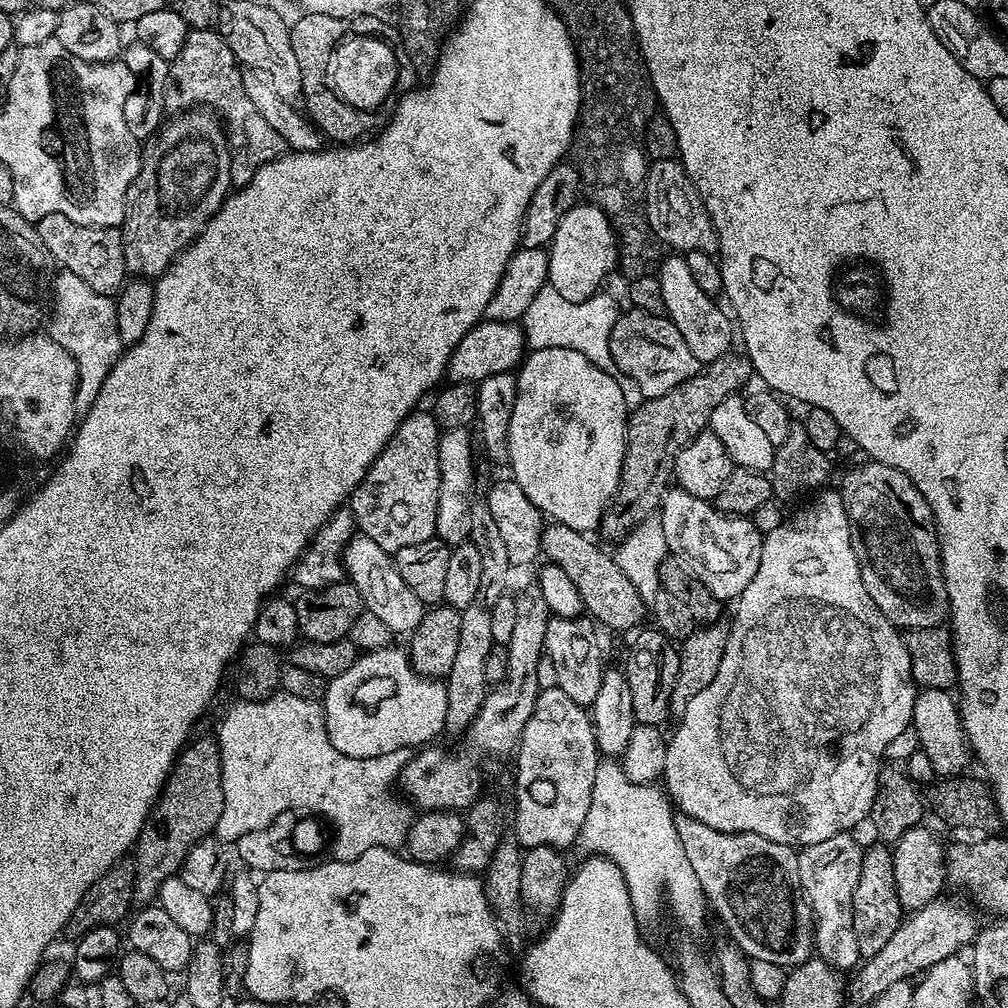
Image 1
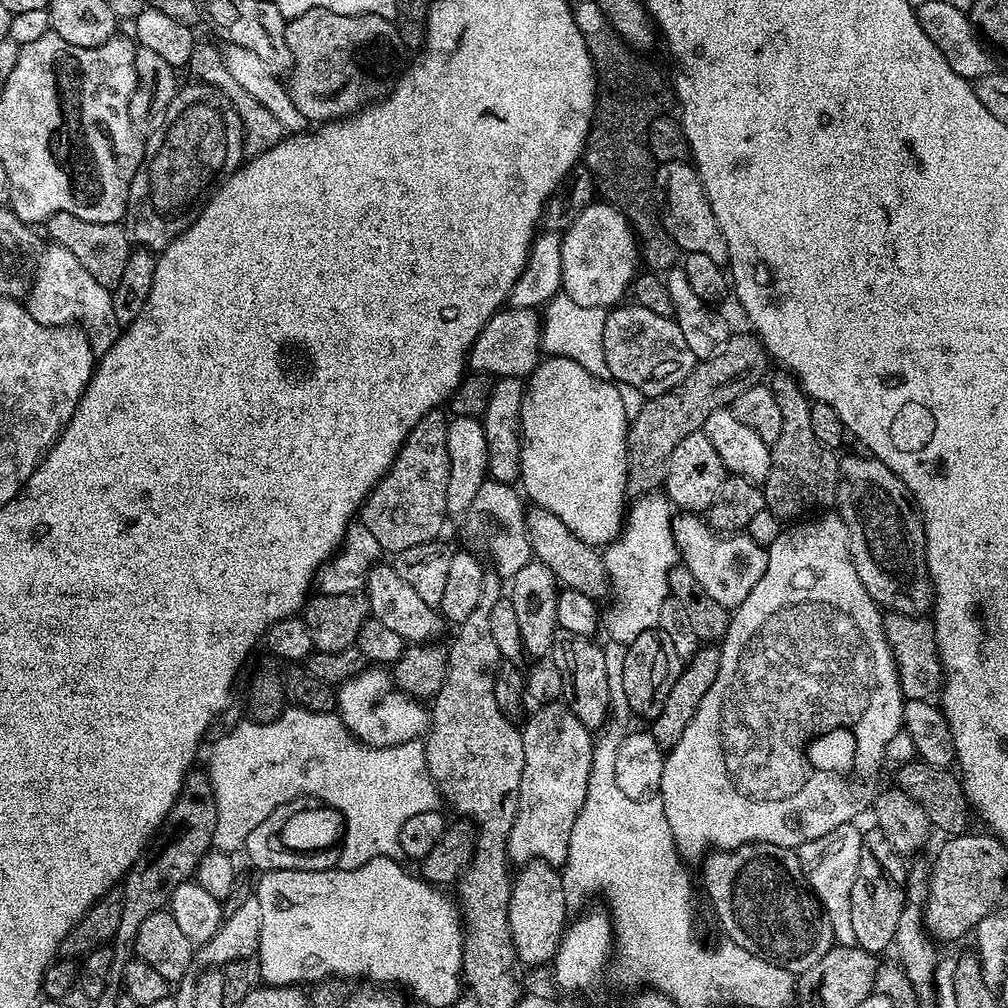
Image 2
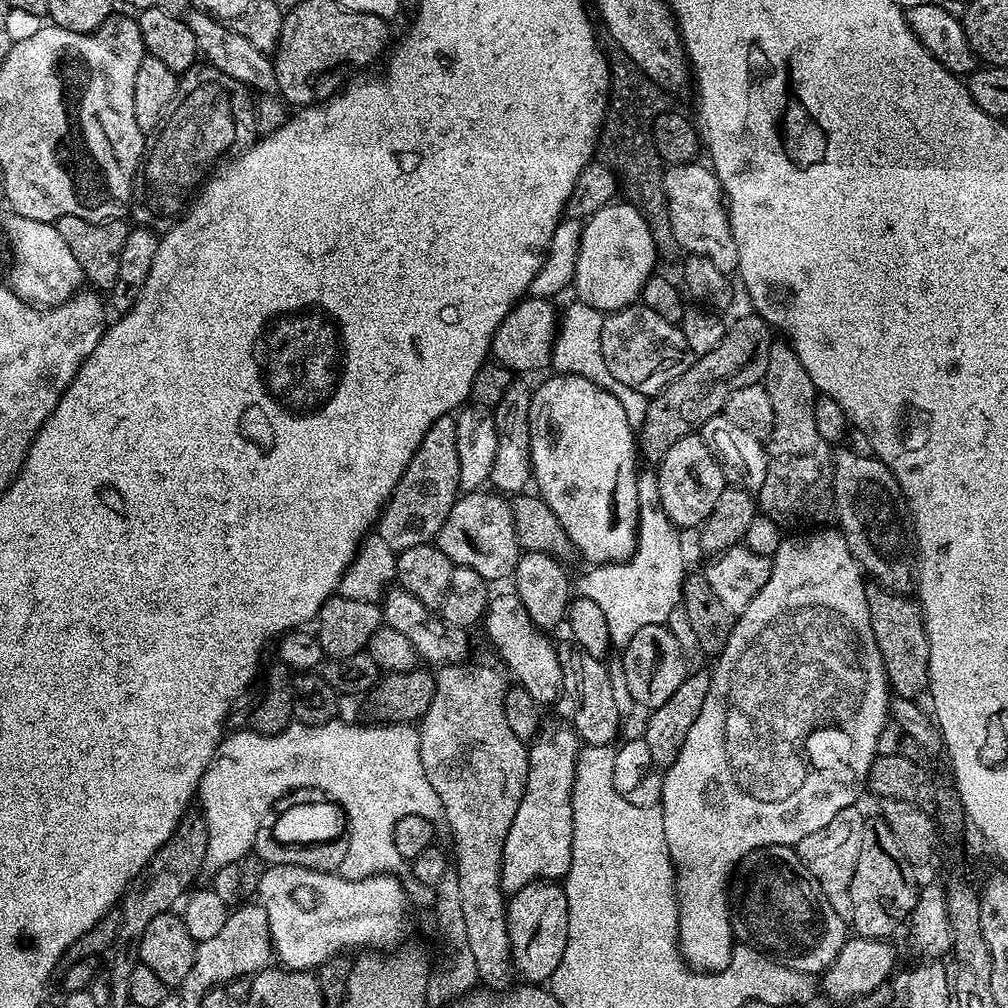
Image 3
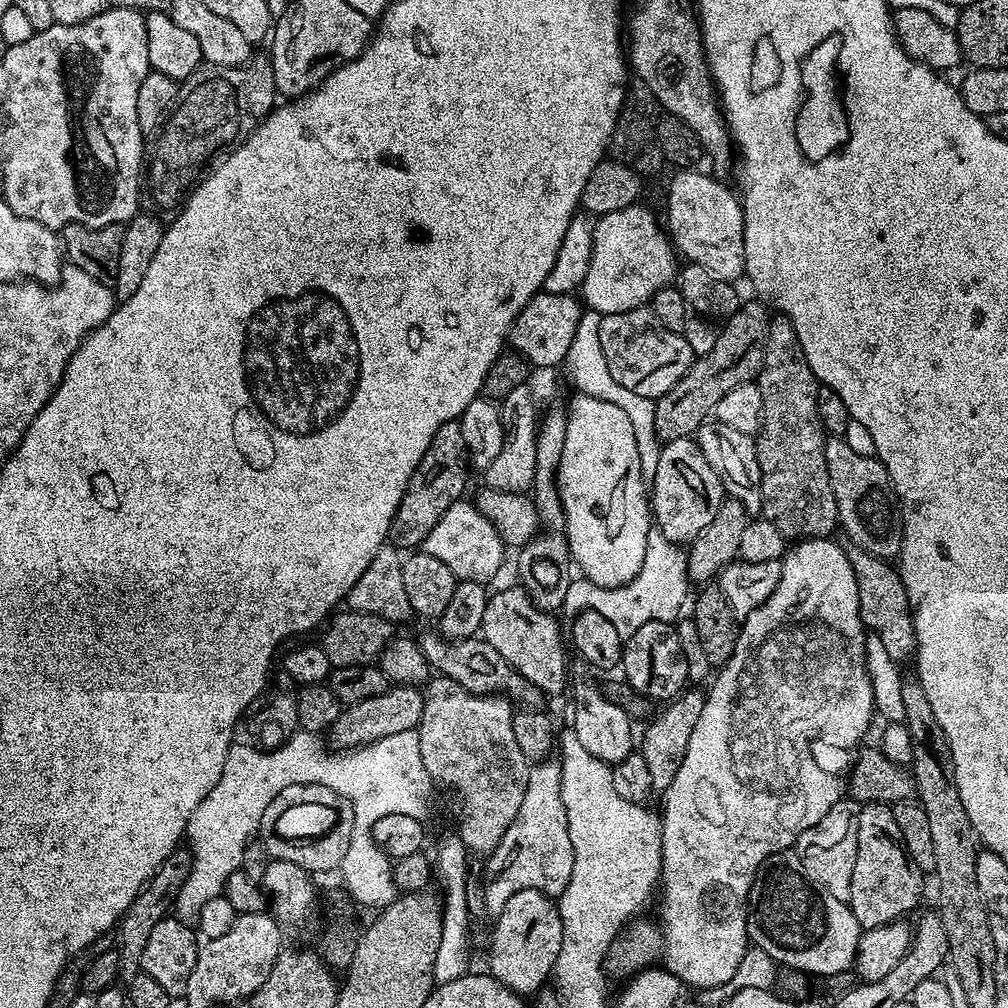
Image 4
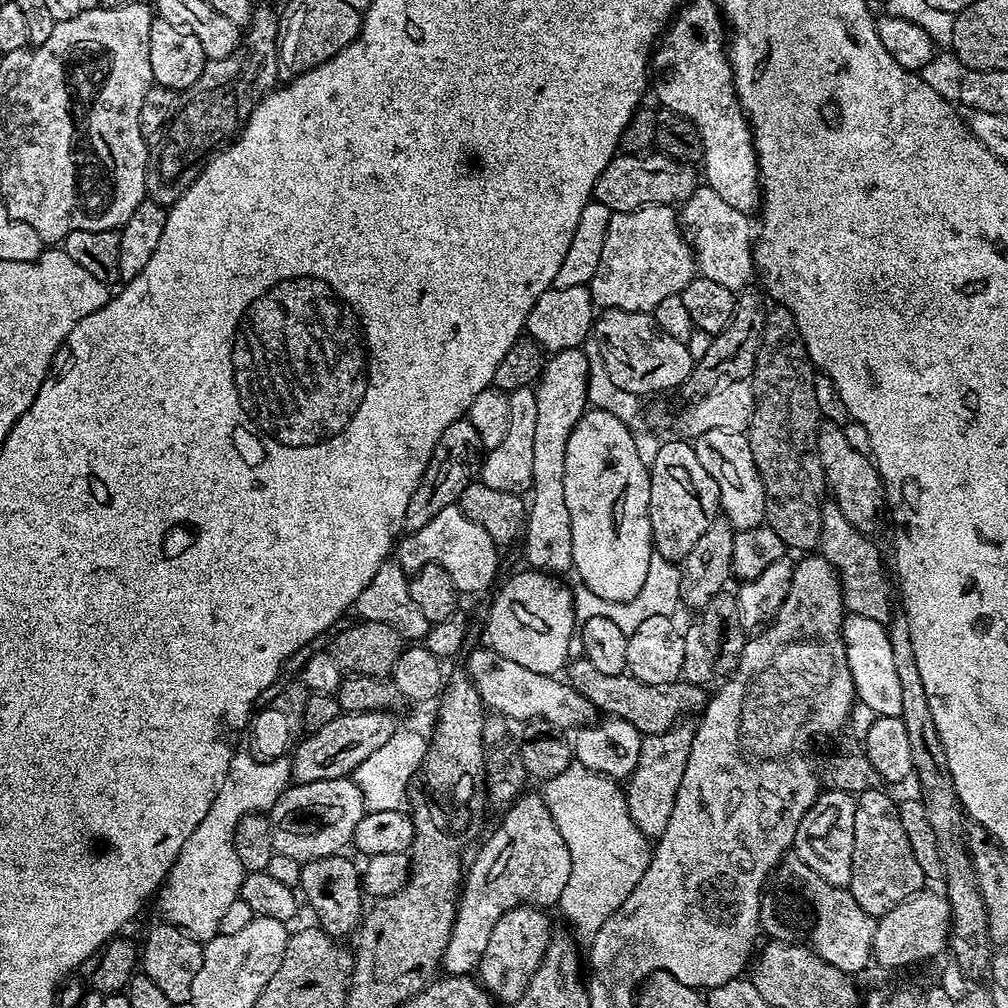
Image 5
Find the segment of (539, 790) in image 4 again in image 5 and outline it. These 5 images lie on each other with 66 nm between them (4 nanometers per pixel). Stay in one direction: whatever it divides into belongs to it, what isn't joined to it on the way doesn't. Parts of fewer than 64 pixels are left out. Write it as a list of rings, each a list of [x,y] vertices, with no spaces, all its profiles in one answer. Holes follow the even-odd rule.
[[[543,795],[523,796],[505,811],[509,812],[501,818],[492,837],[481,846],[472,865],[469,868],[467,865],[466,875],[462,880],[460,904],[456,908],[456,921],[442,961],[443,971],[447,975],[466,976],[479,969],[482,954],[486,954],[486,942],[490,942],[490,934],[494,926],[498,926],[498,918],[502,918],[502,914],[521,906],[551,909],[551,904],[552,907],[559,905],[562,890],[566,890],[566,881],[570,878],[570,850],[566,850],[566,842],[562,842],[562,834],[558,834],[558,826],[554,826],[554,818],[544,805]]]

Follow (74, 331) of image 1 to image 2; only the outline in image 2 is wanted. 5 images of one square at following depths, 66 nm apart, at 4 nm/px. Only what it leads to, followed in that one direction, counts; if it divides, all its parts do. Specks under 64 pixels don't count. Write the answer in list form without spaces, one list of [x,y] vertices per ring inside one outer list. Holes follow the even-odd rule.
[[[49,243],[47,247],[45,252],[43,249],[39,253],[36,261],[34,279],[26,297],[28,313],[39,324],[49,324],[52,328],[77,324],[92,341],[93,353],[108,352],[122,331],[118,318],[114,318],[110,289],[94,282],[93,276],[83,268],[82,262],[78,262],[78,258],[74,258],[74,254],[70,254],[70,250],[66,250],[66,246]]]

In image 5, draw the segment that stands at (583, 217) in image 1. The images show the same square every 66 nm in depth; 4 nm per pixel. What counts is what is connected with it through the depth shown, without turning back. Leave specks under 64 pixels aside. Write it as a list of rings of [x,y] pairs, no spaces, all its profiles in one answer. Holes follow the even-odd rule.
[[[645,204],[642,208],[635,208],[629,212],[614,212],[610,218],[610,226],[606,230],[606,242],[602,246],[602,262],[598,262],[598,270],[594,274],[590,291],[592,293],[592,302],[597,309],[605,308],[621,308],[622,310],[630,310],[631,312],[647,312],[651,313],[657,306],[658,302],[662,302],[662,298],[667,296],[679,296],[684,287],[698,276],[696,267],[696,257],[692,255],[692,248],[688,241],[685,240],[681,225],[678,223],[678,212],[675,207],[666,204]]]

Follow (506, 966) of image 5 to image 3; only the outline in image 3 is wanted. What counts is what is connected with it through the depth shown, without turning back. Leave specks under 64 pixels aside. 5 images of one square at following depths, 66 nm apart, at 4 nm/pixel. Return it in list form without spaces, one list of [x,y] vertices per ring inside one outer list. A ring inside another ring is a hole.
[[[535,880],[522,890],[511,893],[506,904],[508,914],[508,954],[510,964],[528,982],[551,981],[558,962],[566,950],[568,937],[568,907],[566,894],[559,883]]]

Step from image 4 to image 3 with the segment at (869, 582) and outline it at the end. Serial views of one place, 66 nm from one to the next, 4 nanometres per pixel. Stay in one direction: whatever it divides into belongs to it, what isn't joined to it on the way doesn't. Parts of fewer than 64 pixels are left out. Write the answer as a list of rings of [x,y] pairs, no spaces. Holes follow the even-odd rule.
[[[868,588],[870,626],[874,629],[874,638],[882,654],[889,689],[899,699],[915,701],[928,691],[930,642],[926,638],[924,614],[920,611],[919,603],[915,599],[907,600],[908,598],[907,595],[891,592],[889,588]]]

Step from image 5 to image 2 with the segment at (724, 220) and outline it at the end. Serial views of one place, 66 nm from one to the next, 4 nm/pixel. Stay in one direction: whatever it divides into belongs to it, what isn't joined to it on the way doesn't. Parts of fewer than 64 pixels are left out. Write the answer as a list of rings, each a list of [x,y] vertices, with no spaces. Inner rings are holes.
[[[682,160],[660,164],[654,172],[654,184],[657,189],[664,188],[664,204],[668,207],[666,231],[677,249],[685,253],[708,254],[719,262],[727,261],[728,243],[725,242],[722,230],[714,218],[714,210],[695,167]]]

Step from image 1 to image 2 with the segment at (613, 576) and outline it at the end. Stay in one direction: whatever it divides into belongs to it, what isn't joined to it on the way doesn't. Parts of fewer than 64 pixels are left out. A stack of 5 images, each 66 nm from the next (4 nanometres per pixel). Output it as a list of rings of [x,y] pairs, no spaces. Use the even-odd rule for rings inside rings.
[[[532,506],[525,511],[524,525],[533,557],[548,567],[564,588],[573,588],[593,598],[609,595],[609,576],[604,569],[603,555],[593,545],[578,538],[578,534],[574,534],[574,530],[570,530],[562,518],[550,514],[550,510]]]

